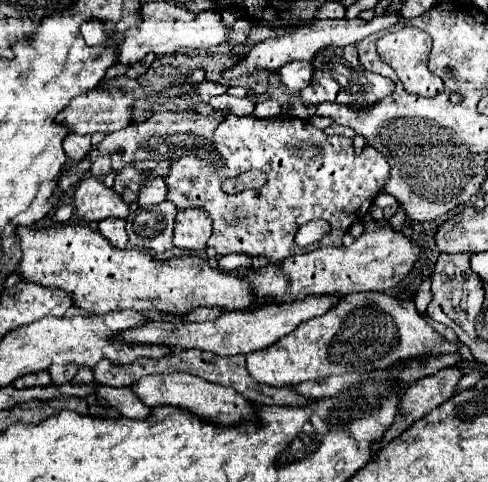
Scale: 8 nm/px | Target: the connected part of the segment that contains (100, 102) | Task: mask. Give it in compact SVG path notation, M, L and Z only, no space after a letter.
M92 90L76 96L58 116L56 122L76 134L116 132L124 128L132 118L132 96L122 92L108 94L104 90Z

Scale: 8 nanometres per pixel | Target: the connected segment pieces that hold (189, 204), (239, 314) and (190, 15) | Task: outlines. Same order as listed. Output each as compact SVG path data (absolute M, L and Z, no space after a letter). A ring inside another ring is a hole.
M230 114L226 120L220 124L216 130L216 150L224 158L224 166L214 170L208 162L198 162L198 160L188 160L180 158L170 166L166 180L168 186L168 200L178 208L204 208L208 216L212 218L212 235L207 242L207 247L213 248L220 254L248 254L248 256L268 256L272 262L280 262L286 256L292 254L304 254L310 250L316 250L320 246L340 246L342 236L348 232L348 228L356 222L362 222L366 212L370 210L374 198L378 192L384 188L386 180L390 178L390 166L386 158L372 146L364 146L360 154L356 154L354 144L350 138L344 136L329 136L322 130L314 128L310 122L300 120L300 118L290 118L290 116L276 116L276 118L266 118L260 120L256 116L236 116ZM252 168L258 168L266 174L266 184L258 190L244 190L240 194L226 194L222 190L222 180L238 176L242 172L248 172ZM314 218L326 220L332 230L326 234L320 242L314 242L306 248L300 248L294 242L294 234L298 228Z
M310 296L302 302L292 302L292 304L272 304L258 308L254 312L244 312L244 310L232 310L224 312L216 322L182 322L182 324L172 324L172 322L144 322L138 328L130 328L124 332L118 332L116 338L126 344L160 344L168 346L172 350L188 350L188 348L198 348L206 352L214 352L218 356L234 356L234 354L248 354L256 352L262 348L268 348L282 336L290 334L296 330L298 324L322 316L330 306L334 306L338 296Z
M148 2L141 7L142 20L138 26L130 28L126 32L124 40L118 44L118 62L120 64L134 64L142 60L148 52L160 54L172 54L184 48L198 48L208 50L218 44L228 42L228 28L220 24L218 12L190 12L174 3Z

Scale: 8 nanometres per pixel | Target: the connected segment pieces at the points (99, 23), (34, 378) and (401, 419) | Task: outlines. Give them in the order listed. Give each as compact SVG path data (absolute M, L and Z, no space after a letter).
M86 20L80 24L80 34L84 36L88 46L96 46L96 44L106 44L110 42L110 36L106 32L106 22L104 20Z
M38 372L38 374L24 376L24 378L22 378L22 386L18 386L18 388L24 388L24 386L46 386L46 384L50 384L50 382L52 382L52 378L50 378L48 372Z
M452 366L452 368L442 368L440 372L426 376L422 380L418 380L416 384L412 384L404 394L398 418L386 432L386 438L382 440L382 444L394 440L412 422L424 418L430 410L434 410L436 406L446 402L454 394L454 390L464 374L466 374L464 368Z

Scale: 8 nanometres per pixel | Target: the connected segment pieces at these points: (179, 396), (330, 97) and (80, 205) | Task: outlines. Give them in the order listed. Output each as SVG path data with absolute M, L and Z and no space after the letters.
M186 372L142 376L142 380L134 382L130 388L150 408L158 406L158 404L174 404L174 406L190 408L190 412L202 414L202 416L206 416L206 420L238 420L238 416L246 416L246 412L250 412L250 404L232 388L224 388L220 384L210 384L210 382L200 380L198 376L186 374Z
M356 46L324 48L312 58L312 66L314 66L312 82L304 90L300 90L300 98L308 104L338 102L338 104L346 104L346 106L364 108L364 106L370 106L372 102L382 100L382 96L386 96L394 90L394 82L390 78L372 74L372 72L364 70L364 66L360 66Z
M94 176L82 178L82 184L78 184L74 190L72 204L76 208L76 216L86 222L100 222L110 216L126 218L130 214L122 198Z

